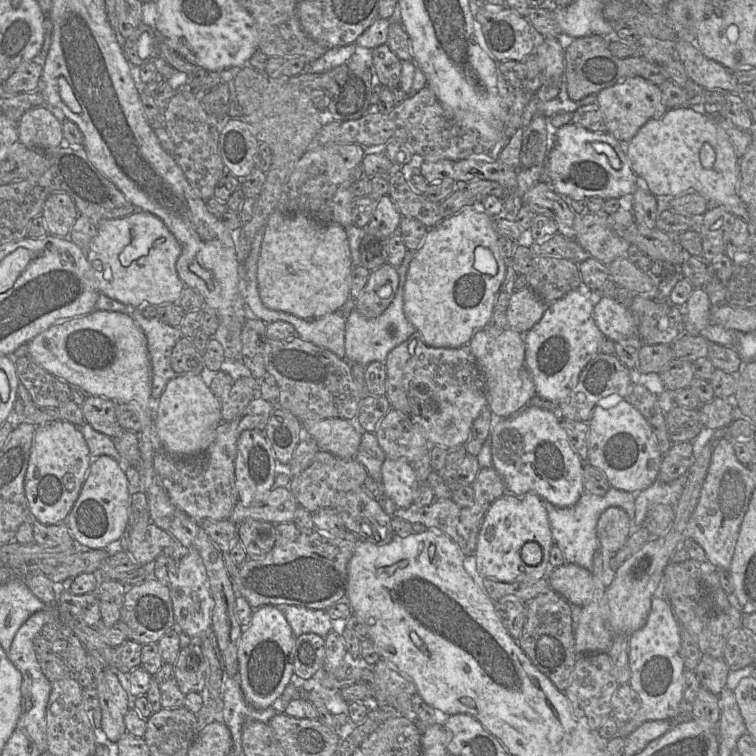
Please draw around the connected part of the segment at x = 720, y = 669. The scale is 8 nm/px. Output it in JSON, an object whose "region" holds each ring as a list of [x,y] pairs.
{"region":[[[702,655],[695,671],[702,687],[719,696],[727,687],[730,669],[723,658]]]}

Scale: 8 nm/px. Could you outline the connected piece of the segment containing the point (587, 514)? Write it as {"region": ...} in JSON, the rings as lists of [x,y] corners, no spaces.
{"region":[[[610,487],[604,496],[597,496],[584,490],[579,500],[569,507],[557,507],[544,501],[552,531],[553,544],[562,551],[566,563],[576,564],[591,571],[593,557],[599,550],[597,538],[597,523],[601,514],[609,507],[616,506],[626,511],[630,519],[630,534],[638,528],[634,526],[635,499],[631,492]]]}

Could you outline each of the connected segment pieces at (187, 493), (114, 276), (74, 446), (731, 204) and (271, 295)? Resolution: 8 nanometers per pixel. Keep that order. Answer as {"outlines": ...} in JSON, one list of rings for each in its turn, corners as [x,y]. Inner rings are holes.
{"outlines":[[[[255,397],[233,420],[220,422],[210,446],[192,457],[176,457],[160,447],[154,453],[154,470],[171,502],[194,521],[228,519],[238,502],[235,484],[237,441],[244,430],[264,431],[277,404]]],[[[141,211],[101,221],[85,253],[92,266],[98,291],[138,308],[149,304],[179,303],[185,287],[176,270],[181,252],[180,243],[163,221],[150,212]]],[[[57,420],[49,425],[36,426],[24,478],[24,491],[30,513],[34,519],[43,524],[65,522],[80,494],[91,462],[92,458],[84,436],[74,424],[65,420]]],[[[687,105],[671,108],[661,118],[652,118],[647,121],[624,146],[632,170],[637,177],[646,181],[648,190],[655,197],[676,196],[684,191],[696,191],[711,206],[724,206],[748,225],[749,212],[738,195],[739,158],[736,156],[730,138],[716,119],[712,119],[707,114],[700,114]]],[[[274,211],[265,226],[257,267],[260,299],[271,310],[287,312],[302,319],[316,319],[336,312],[349,297],[351,253],[345,229],[339,224],[321,223],[306,214]]]]}

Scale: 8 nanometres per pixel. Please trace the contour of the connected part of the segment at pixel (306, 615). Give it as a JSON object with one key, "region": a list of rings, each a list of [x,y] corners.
{"region":[[[287,604],[275,606],[285,615],[294,638],[305,633],[315,633],[325,638],[333,630],[333,621],[326,610]]]}

